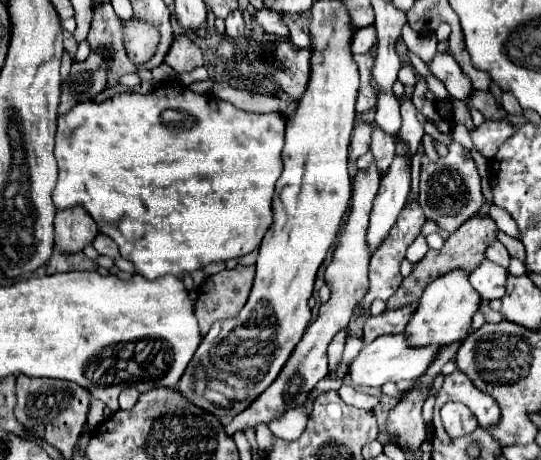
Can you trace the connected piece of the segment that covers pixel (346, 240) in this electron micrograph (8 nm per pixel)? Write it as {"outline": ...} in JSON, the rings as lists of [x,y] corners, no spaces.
{"outline":[[[372,161],[368,165],[368,169],[358,171],[358,175],[352,179],[352,209],[350,209],[346,225],[340,231],[338,245],[334,249],[332,261],[330,261],[330,265],[326,267],[326,273],[324,273],[324,281],[330,287],[330,299],[320,305],[318,317],[308,325],[304,337],[294,347],[292,355],[288,357],[286,365],[282,367],[282,371],[276,377],[276,381],[272,383],[272,387],[268,387],[268,391],[264,391],[264,395],[258,395],[258,399],[248,409],[244,409],[240,415],[236,415],[232,419],[230,425],[226,425],[228,435],[242,431],[248,425],[254,427],[256,423],[268,423],[270,419],[274,419],[282,411],[286,411],[288,407],[302,405],[306,401],[308,393],[314,389],[314,385],[328,375],[326,347],[340,329],[348,327],[348,321],[350,321],[356,305],[360,303],[360,299],[368,291],[368,265],[370,265],[372,251],[368,247],[366,233],[368,233],[370,211],[372,211],[374,197],[378,193],[378,185],[380,185],[380,173],[378,173],[376,161]]]}

